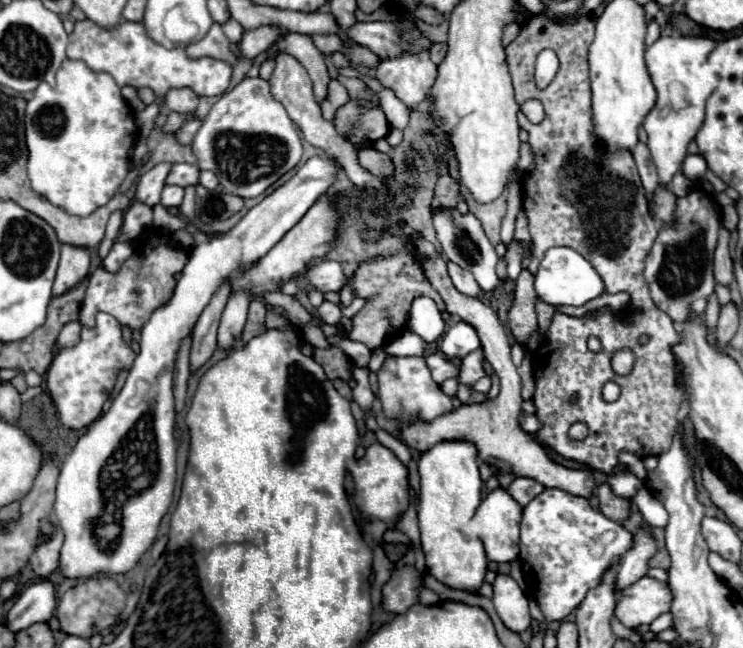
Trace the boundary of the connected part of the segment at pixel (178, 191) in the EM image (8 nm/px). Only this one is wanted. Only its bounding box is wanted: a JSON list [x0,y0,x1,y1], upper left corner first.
[161,185,185,207]

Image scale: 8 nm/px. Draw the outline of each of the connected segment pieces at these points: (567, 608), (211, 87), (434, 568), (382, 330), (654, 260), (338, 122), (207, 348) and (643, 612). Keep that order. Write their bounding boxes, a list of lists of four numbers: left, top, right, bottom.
[[519,489,633,621],[67,19,233,99],[419,441,487,591],[349,247,445,349],[645,189,721,325],[331,99,389,143],[191,281,231,369],[615,577,671,627]]

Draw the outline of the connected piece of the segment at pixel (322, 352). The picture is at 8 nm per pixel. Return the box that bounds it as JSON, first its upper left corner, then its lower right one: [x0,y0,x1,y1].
[313,347,349,379]

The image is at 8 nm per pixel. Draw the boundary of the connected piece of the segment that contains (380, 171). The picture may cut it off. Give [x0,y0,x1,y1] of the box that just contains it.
[359,147,395,181]

